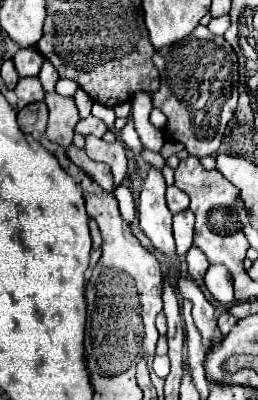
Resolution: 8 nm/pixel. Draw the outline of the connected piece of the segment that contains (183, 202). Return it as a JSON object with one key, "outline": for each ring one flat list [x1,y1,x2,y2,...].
{"outline":[[169,187,167,189,167,205,169,205,171,213,185,211,185,209,189,209,189,197,179,187]]}

